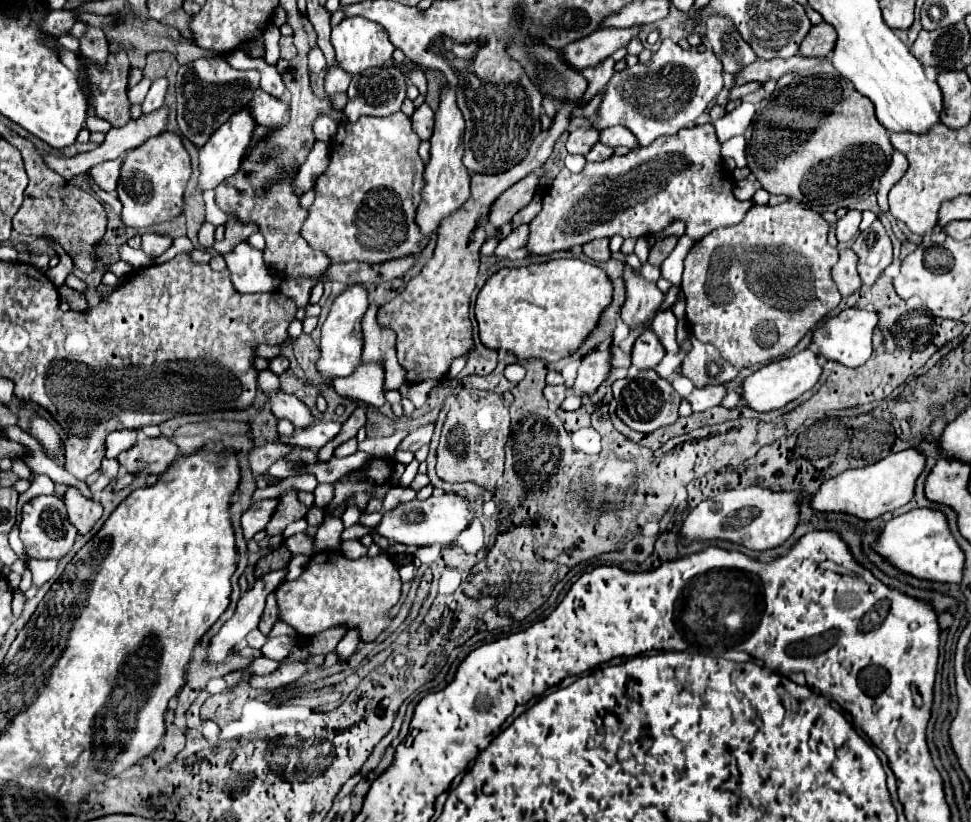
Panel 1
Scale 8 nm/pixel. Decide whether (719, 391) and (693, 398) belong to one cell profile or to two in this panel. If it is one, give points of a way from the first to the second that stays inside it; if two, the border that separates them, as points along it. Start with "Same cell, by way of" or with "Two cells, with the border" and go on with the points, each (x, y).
Same cell, by way of (706, 394)

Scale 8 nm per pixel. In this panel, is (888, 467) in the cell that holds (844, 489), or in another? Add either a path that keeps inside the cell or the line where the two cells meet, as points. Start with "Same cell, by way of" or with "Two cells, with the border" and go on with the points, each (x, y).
Same cell, by way of (866, 485)

